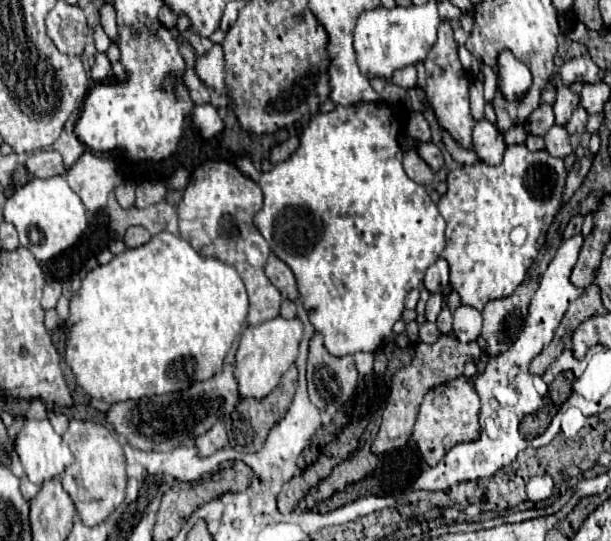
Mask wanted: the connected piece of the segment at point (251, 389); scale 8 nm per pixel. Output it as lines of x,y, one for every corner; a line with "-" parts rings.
277,316
263,324
249,326
243,332
235,354
235,376
237,376
239,396
255,400
265,398
279,384
285,370
295,362
301,336
303,336
303,322
299,318
285,320

